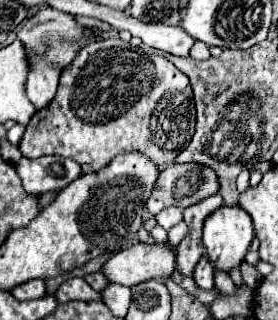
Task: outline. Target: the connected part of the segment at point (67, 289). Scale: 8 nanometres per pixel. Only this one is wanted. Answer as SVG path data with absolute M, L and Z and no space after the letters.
M78 277L66 279L66 281L58 287L58 291L54 293L54 297L56 297L58 303L66 303L66 301L72 301L72 299L100 301L100 295L94 293L94 291L90 289L90 285L86 285L86 281L84 281L84 279L78 279Z

